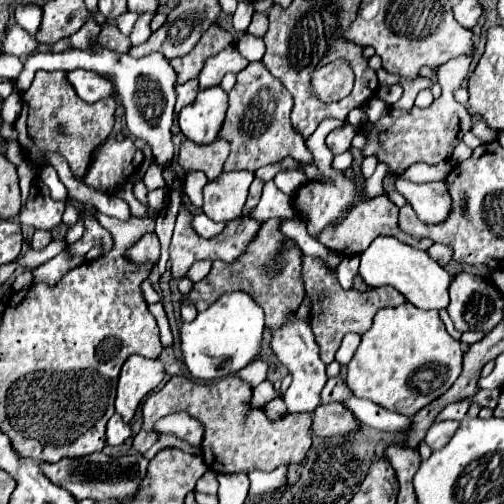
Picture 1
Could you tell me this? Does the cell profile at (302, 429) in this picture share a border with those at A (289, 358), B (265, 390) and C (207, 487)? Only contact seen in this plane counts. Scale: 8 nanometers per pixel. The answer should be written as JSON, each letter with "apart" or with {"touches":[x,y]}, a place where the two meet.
{"A":{"touches":[300,413]},"B":{"touches":[251,400]},"C":{"touches":[213,471]}}

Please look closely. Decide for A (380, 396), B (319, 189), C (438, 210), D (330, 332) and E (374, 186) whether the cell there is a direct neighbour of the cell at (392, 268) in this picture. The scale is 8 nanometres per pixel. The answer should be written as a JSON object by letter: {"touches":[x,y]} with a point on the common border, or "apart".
{"A":{"touches":[419,307]},"B":"apart","C":"apart","D":{"touches":[392,287]},"E":"apart"}

